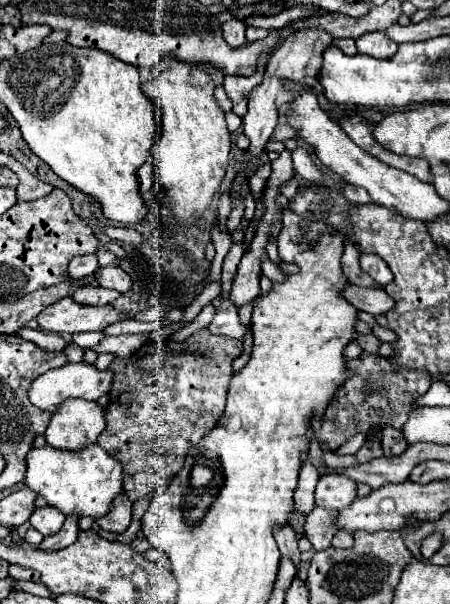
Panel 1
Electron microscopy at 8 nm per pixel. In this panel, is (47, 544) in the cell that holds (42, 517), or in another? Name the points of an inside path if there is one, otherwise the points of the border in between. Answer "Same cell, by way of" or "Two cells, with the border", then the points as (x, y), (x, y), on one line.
Two cells, with the border (45, 537), (55, 534), (56, 532), (58, 532), (58, 530), (60, 530), (60, 528), (62, 528), (64, 520), (66, 519), (66, 515)

